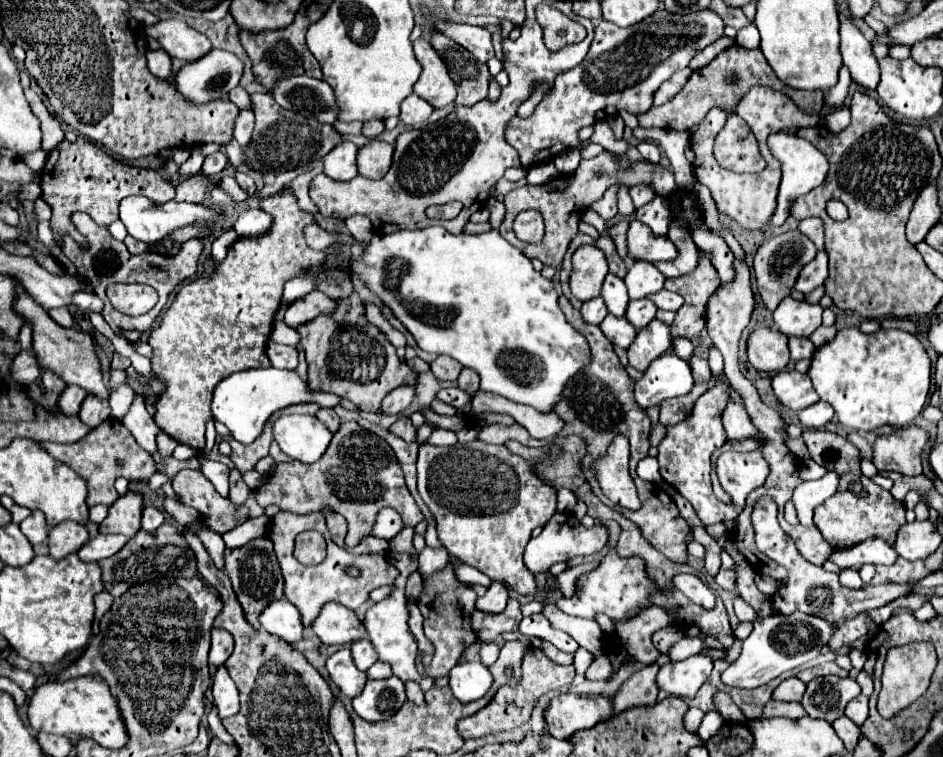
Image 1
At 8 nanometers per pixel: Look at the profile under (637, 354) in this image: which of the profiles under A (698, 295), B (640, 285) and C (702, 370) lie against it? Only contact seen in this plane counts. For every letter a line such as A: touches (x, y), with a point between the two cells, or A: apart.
A: touches (669, 334)
B: apart
C: apart

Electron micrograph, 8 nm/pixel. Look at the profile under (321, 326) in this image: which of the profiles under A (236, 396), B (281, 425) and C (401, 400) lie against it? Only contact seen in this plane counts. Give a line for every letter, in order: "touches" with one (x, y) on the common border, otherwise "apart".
A: touches (322, 390)
B: apart
C: touches (392, 390)

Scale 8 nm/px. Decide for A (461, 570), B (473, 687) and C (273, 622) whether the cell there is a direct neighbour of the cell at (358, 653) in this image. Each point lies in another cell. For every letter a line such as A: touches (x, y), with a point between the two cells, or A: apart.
A: apart
B: apart
C: apart

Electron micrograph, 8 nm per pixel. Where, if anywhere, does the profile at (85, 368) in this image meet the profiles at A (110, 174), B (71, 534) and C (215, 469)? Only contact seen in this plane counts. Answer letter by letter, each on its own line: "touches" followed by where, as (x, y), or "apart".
A: apart
B: apart
C: apart

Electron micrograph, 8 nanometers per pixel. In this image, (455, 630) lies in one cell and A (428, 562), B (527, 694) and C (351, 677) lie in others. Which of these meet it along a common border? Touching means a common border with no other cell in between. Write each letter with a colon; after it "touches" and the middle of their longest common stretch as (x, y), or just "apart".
A: touches (438, 571)
B: apart
C: apart

